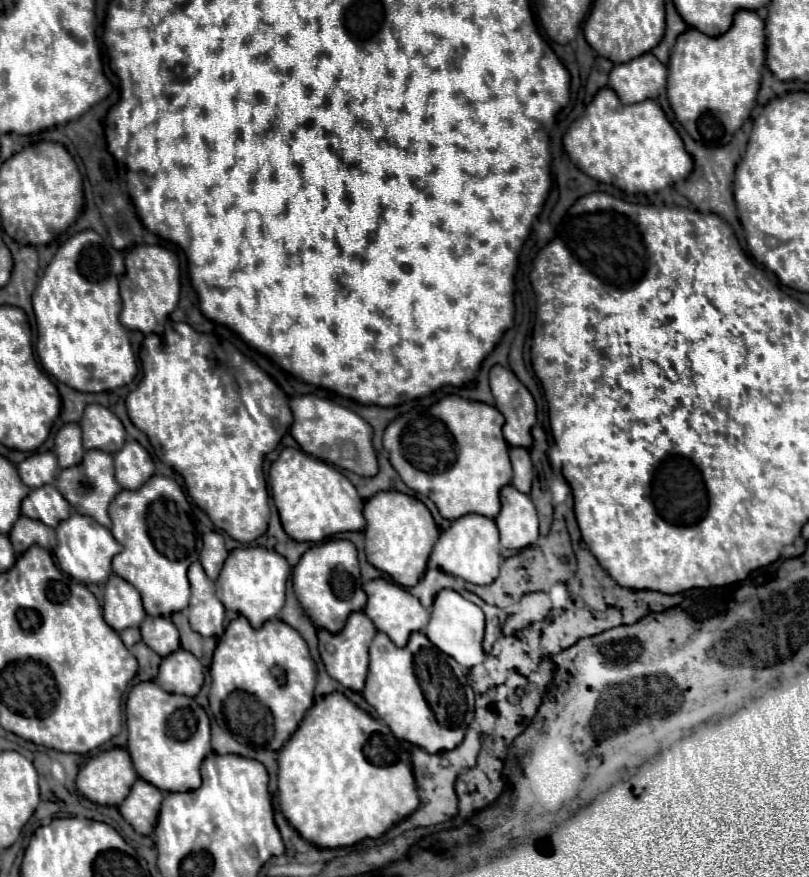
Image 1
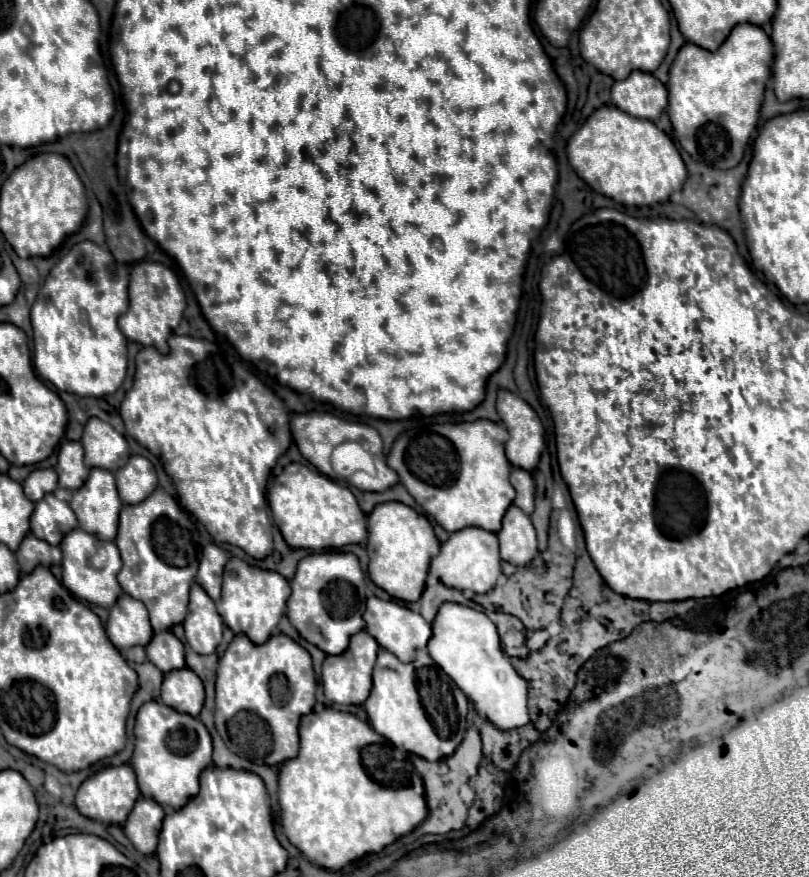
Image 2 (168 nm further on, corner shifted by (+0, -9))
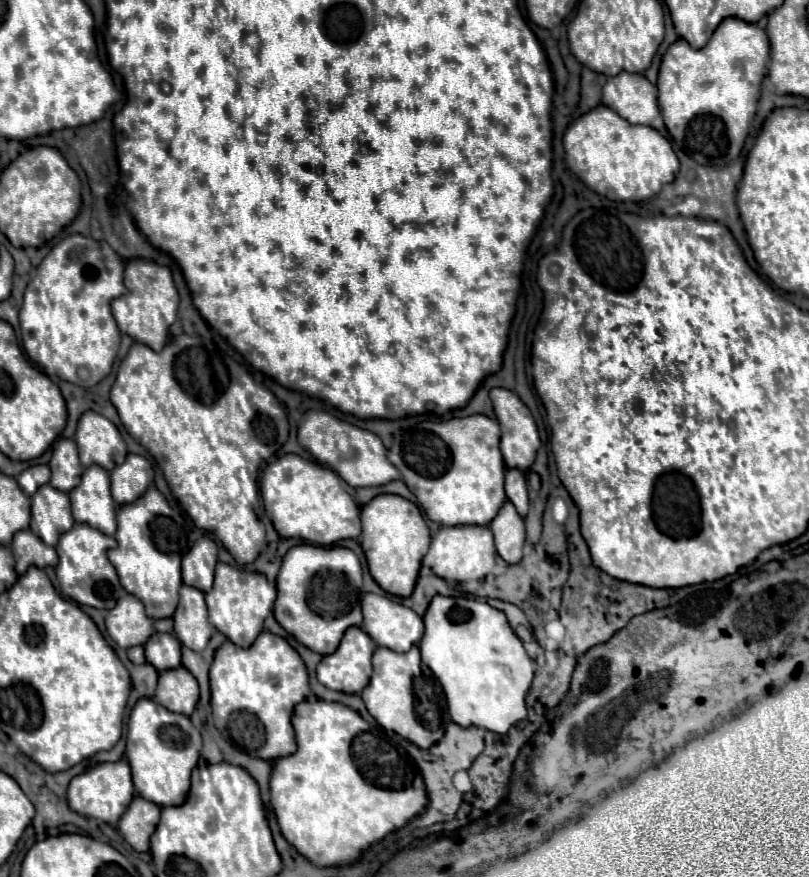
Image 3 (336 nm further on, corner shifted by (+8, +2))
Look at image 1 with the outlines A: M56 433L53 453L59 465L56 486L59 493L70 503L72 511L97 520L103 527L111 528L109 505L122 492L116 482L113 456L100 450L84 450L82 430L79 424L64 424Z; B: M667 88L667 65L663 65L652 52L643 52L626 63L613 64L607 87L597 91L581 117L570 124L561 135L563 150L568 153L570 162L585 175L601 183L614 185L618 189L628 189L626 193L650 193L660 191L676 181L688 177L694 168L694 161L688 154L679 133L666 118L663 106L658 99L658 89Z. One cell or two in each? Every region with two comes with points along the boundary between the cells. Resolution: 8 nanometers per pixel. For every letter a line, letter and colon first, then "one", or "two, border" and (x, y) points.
A: two, border (85, 450), (83, 457), (78, 463), (59, 470)
B: two, border (608, 86), (626, 104), (640, 102), (647, 98), (657, 100)

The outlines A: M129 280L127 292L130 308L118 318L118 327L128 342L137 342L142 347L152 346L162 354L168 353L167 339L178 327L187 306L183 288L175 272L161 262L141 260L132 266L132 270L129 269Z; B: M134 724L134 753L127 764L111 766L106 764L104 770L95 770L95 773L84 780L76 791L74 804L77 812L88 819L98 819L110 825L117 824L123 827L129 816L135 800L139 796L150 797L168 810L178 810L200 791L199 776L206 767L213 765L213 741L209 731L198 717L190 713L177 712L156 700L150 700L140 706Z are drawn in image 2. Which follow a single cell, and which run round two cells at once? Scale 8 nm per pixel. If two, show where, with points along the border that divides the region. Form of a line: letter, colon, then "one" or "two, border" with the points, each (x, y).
A: one
B: two, border (129, 763), (136, 779), (141, 794)

